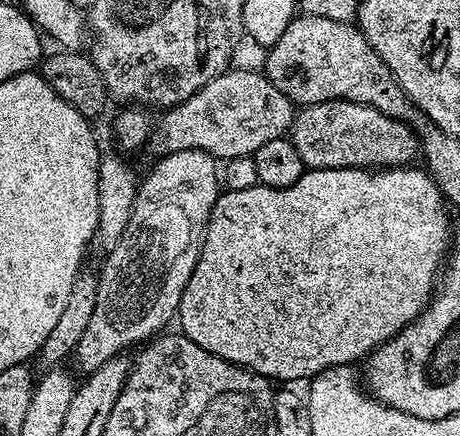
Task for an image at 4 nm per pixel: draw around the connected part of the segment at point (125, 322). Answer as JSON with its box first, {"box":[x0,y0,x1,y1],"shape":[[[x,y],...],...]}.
{"box":[74,147,222,373],"shape":[[[197,147],[175,151],[157,158],[155,162],[152,172],[145,179],[143,176],[137,186],[134,209],[126,229],[122,229],[122,237],[118,237],[114,249],[103,256],[104,268],[98,271],[98,297],[94,300],[94,313],[90,313],[86,333],[82,333],[82,341],[78,341],[74,352],[74,360],[84,373],[97,371],[115,355],[124,355],[127,347],[135,343],[143,344],[151,340],[167,328],[164,326],[171,319],[173,322],[177,318],[186,281],[190,281],[190,273],[194,273],[194,265],[200,256],[204,226],[222,193],[222,186],[216,180],[217,160]]]}

